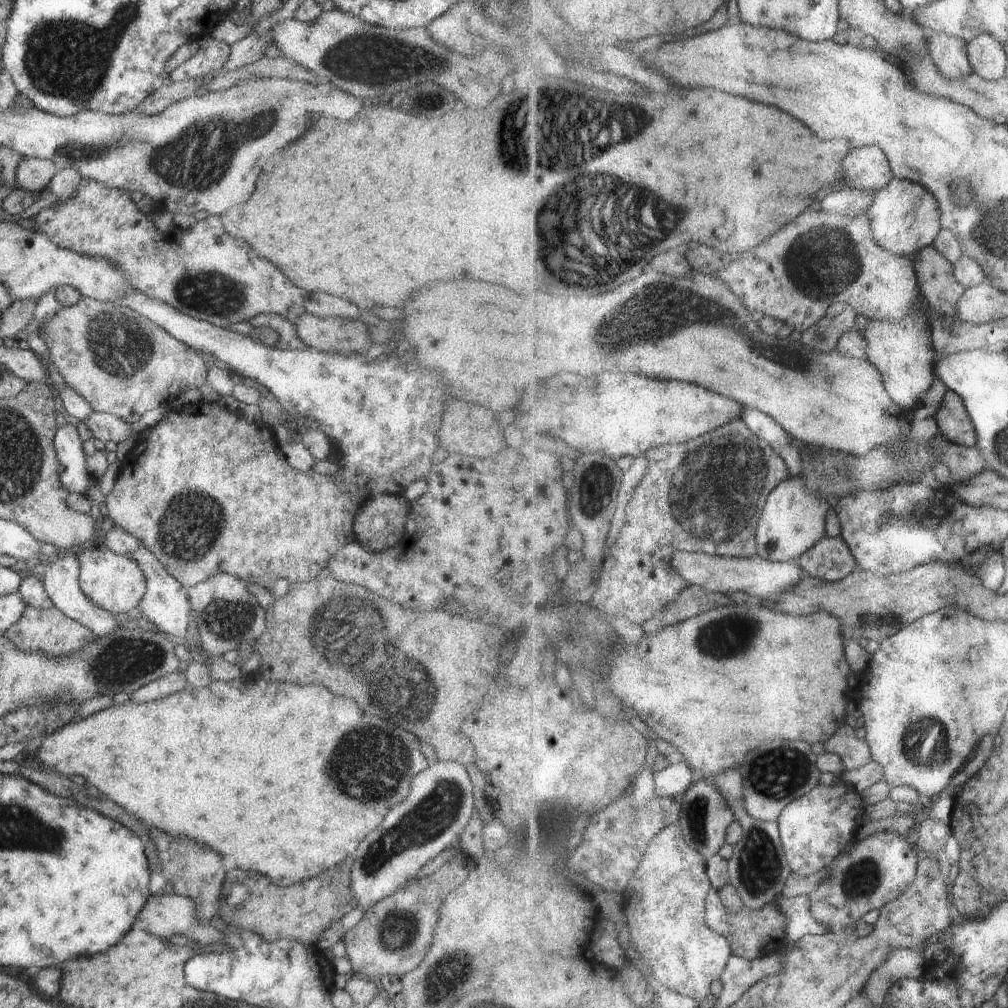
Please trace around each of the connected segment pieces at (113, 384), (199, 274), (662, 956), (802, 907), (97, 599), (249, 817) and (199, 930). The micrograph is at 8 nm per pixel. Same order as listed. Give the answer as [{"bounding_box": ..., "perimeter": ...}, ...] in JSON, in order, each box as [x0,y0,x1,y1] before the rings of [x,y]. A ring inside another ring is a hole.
[{"bounding_box":[36,297,208,424],"perimeter":[[[83,297],[76,305],[59,307],[56,314],[48,318],[40,337],[46,343],[48,354],[36,356],[47,369],[58,371],[66,385],[82,396],[94,412],[109,413],[130,424],[137,424],[148,411],[172,407],[176,397],[187,386],[202,387],[207,382],[208,370],[200,353],[174,339],[160,326],[116,302]]]},{"bounding_box":[32,178,308,328],"perimeter":[[[83,178],[80,181],[78,188],[76,189],[76,196],[70,197],[70,200],[66,200],[66,202],[64,202],[64,204],[56,204],[56,206],[52,205],[51,207],[43,208],[42,210],[40,210],[40,212],[37,213],[37,215],[33,216],[34,220],[32,220],[32,222],[34,222],[34,226],[36,226],[35,230],[46,234],[46,236],[48,236],[48,238],[50,238],[50,240],[54,244],[56,244],[56,246],[60,246],[60,248],[63,248],[63,249],[66,249],[66,250],[71,250],[71,251],[77,252],[80,255],[86,255],[88,257],[98,256],[100,258],[106,258],[106,260],[108,260],[108,262],[114,262],[114,264],[116,264],[116,266],[118,266],[118,268],[120,268],[120,272],[122,272],[122,274],[124,274],[124,278],[126,278],[126,280],[128,280],[128,283],[132,287],[134,287],[134,289],[140,290],[143,294],[146,294],[148,297],[158,299],[159,301],[163,301],[163,302],[166,302],[167,304],[170,304],[170,306],[172,306],[175,310],[182,312],[184,315],[190,316],[191,318],[197,319],[198,321],[208,322],[209,324],[215,325],[216,327],[227,328],[229,325],[234,325],[238,322],[244,323],[244,322],[247,322],[250,318],[256,317],[258,314],[261,314],[261,313],[277,313],[278,315],[281,315],[283,318],[286,318],[288,321],[291,321],[293,324],[295,324],[295,321],[298,319],[298,316],[301,316],[303,313],[306,313],[305,309],[304,309],[304,304],[305,304],[304,298],[306,298],[306,296],[308,296],[308,294],[306,294],[306,292],[304,292],[304,290],[300,290],[300,288],[296,288],[296,286],[294,286],[294,284],[292,284],[292,282],[290,282],[290,280],[288,280],[288,278],[286,278],[286,276],[284,276],[284,274],[282,274],[282,270],[278,270],[278,268],[276,268],[276,266],[274,266],[274,264],[272,264],[272,262],[268,262],[268,260],[264,260],[264,258],[260,258],[260,256],[258,256],[258,254],[256,254],[256,252],[254,252],[254,250],[252,250],[252,248],[250,248],[250,244],[246,244],[246,242],[242,242],[242,240],[240,240],[240,238],[232,238],[232,236],[230,236],[230,234],[228,234],[228,232],[226,232],[226,230],[224,230],[224,226],[222,226],[222,224],[216,224],[216,226],[212,226],[212,228],[210,228],[210,230],[208,230],[208,236],[212,236],[212,238],[210,238],[210,248],[208,248],[208,266],[198,266],[198,262],[194,262],[194,250],[188,250],[188,242],[186,242],[186,236],[184,236],[184,232],[188,232],[188,230],[194,230],[194,234],[198,234],[198,237],[202,238],[202,234],[204,234],[204,230],[206,230],[206,228],[204,228],[204,226],[206,226],[206,224],[204,224],[204,222],[208,222],[208,218],[212,218],[212,216],[209,216],[206,219],[199,221],[197,224],[195,223],[192,227],[190,227],[188,229],[181,229],[180,227],[177,227],[177,226],[172,227],[172,229],[167,234],[165,234],[163,232],[159,232],[156,229],[156,226],[147,217],[147,214],[140,212],[140,210],[138,210],[138,208],[136,208],[136,203],[132,202],[132,200],[130,198],[130,194],[131,194],[131,192],[126,192],[125,190],[118,190],[117,188],[108,188],[108,186],[102,186],[102,184],[100,184],[100,182],[94,182],[94,180],[90,180],[90,178]]]},{"bounding_box":[626,825,736,1002],"perimeter":[[[669,825],[653,842],[654,846],[649,847],[648,854],[630,882],[630,906],[626,908],[626,916],[632,928],[631,939],[634,938],[638,953],[646,965],[650,965],[653,976],[661,985],[670,988],[675,995],[687,995],[701,1002],[712,994],[712,984],[723,979],[729,961],[736,953],[728,937],[706,924],[706,902],[714,890],[709,876],[708,860],[687,844],[681,825]]]},{"bounding_box":[780,895,830,943],"perimeter":[[[810,895],[796,898],[781,898],[780,904],[789,917],[790,930],[787,931],[788,942],[800,943],[811,935],[824,935],[830,931],[828,926],[820,923],[812,911],[813,899]]]},{"bounding_box":[77,547,147,617],"perimeter":[[[84,547],[77,552],[80,564],[79,586],[82,593],[96,606],[109,614],[132,617],[147,590],[146,580],[141,569],[130,558],[116,555],[104,548]]]},{"bounding_box":[36,673,430,886],"perimeter":[[[257,673],[241,676],[231,682],[210,682],[210,686],[200,690],[188,686],[186,690],[178,694],[146,703],[134,703],[129,700],[124,704],[112,705],[107,710],[93,714],[80,722],[72,722],[57,729],[43,740],[36,755],[41,764],[45,764],[48,766],[46,768],[62,776],[83,777],[86,782],[84,787],[95,786],[104,797],[109,797],[112,802],[132,812],[140,822],[146,822],[150,828],[154,826],[172,836],[184,834],[192,838],[194,842],[198,840],[202,844],[208,844],[223,858],[227,856],[233,858],[237,868],[262,872],[262,876],[267,876],[268,880],[276,886],[288,886],[314,878],[322,874],[324,870],[340,864],[352,850],[356,850],[358,842],[366,834],[370,834],[382,824],[386,812],[408,796],[412,778],[430,766],[428,760],[422,756],[420,740],[414,734],[402,728],[396,728],[382,718],[364,714],[354,700],[334,696],[334,693],[323,685],[315,683],[296,685],[285,681],[266,681]],[[286,858],[290,858],[294,866],[282,866],[286,864]]]},{"bounding_box":[137,894,222,944],"perimeter":[[[152,894],[148,898],[148,902],[142,906],[140,914],[137,916],[140,922],[146,922],[146,932],[148,934],[154,934],[154,936],[167,939],[168,936],[186,936],[190,938],[192,942],[198,942],[198,944],[216,944],[216,942],[222,942],[220,939],[220,929],[215,922],[202,922],[198,918],[198,912],[196,912],[196,904],[192,898],[184,898],[184,896],[176,894]]]}]

